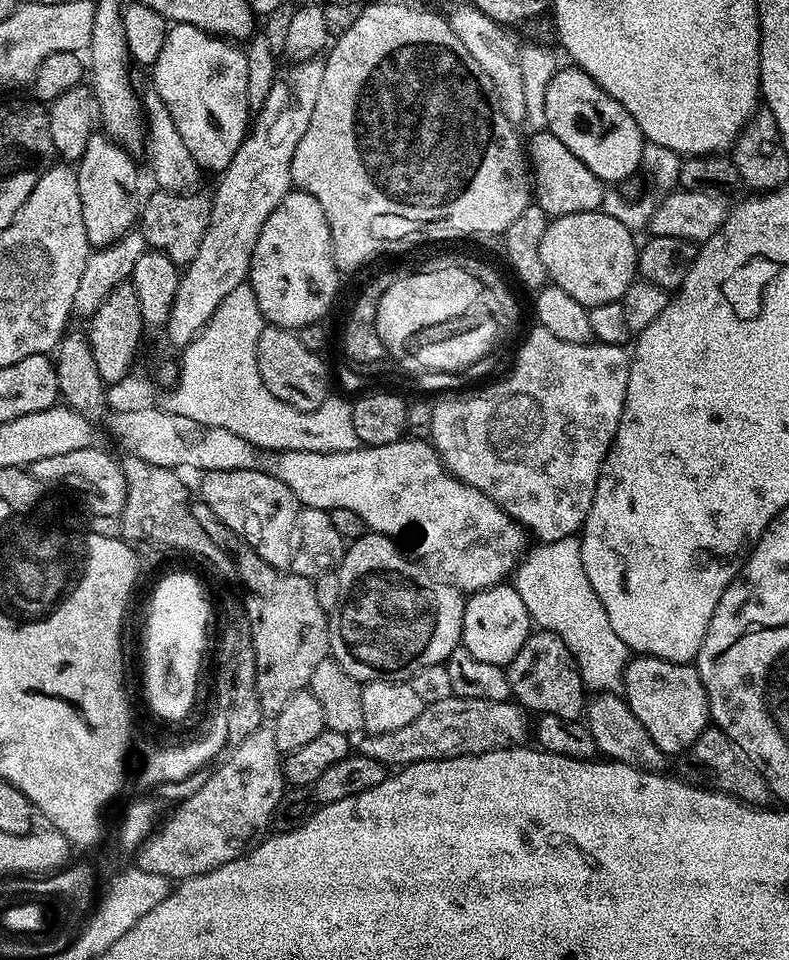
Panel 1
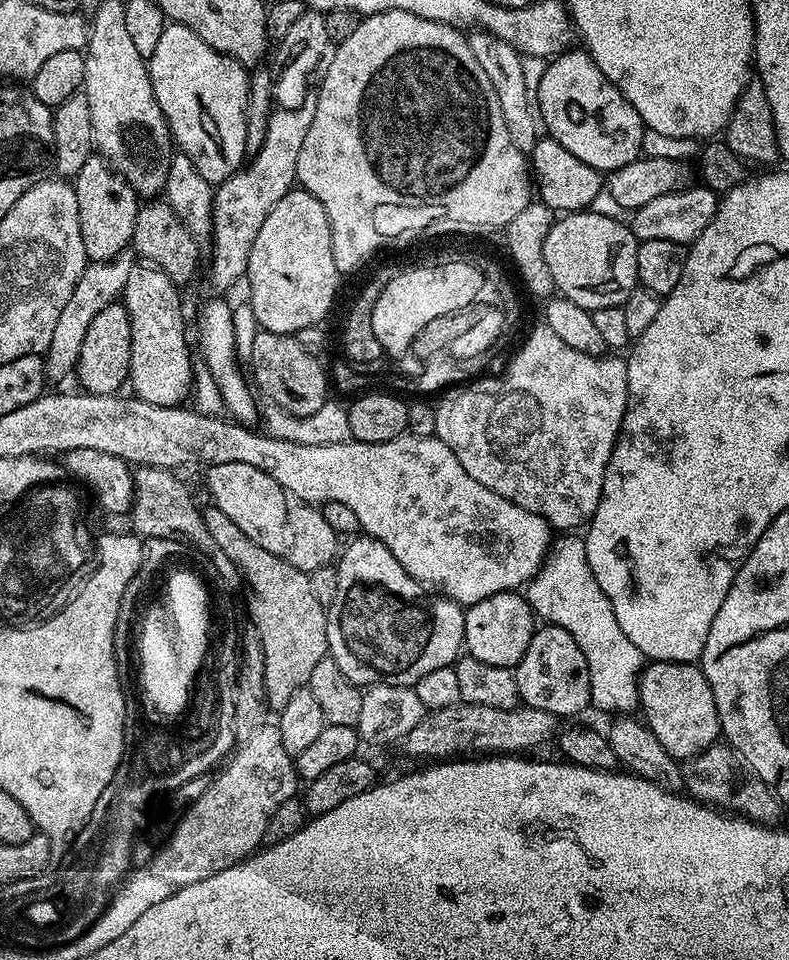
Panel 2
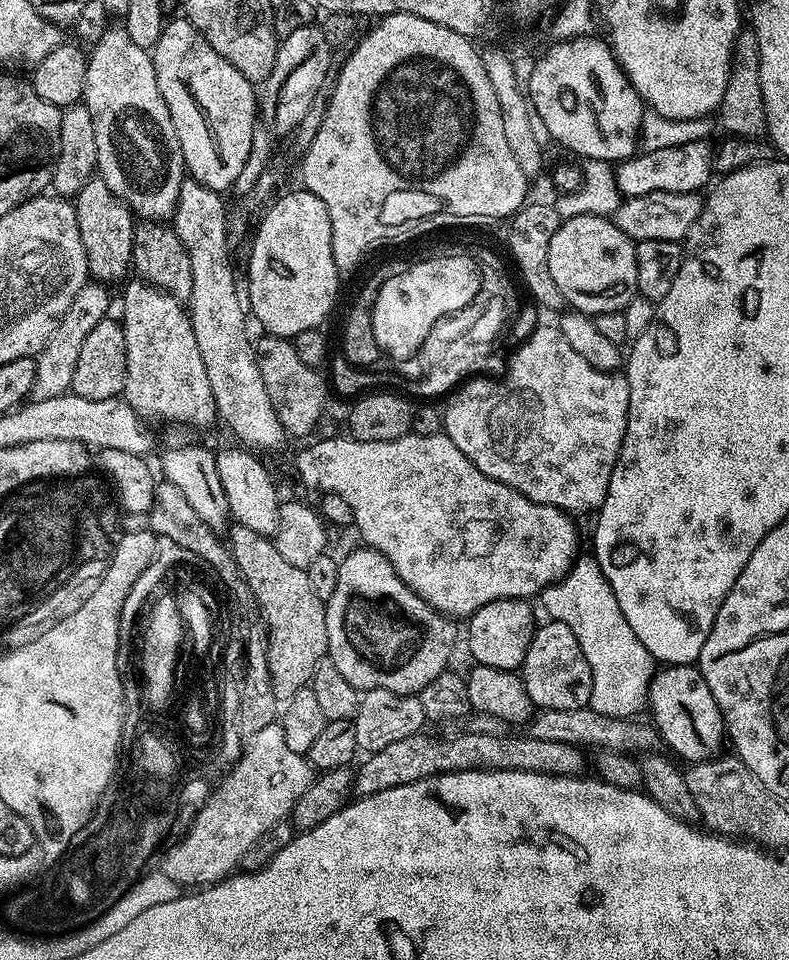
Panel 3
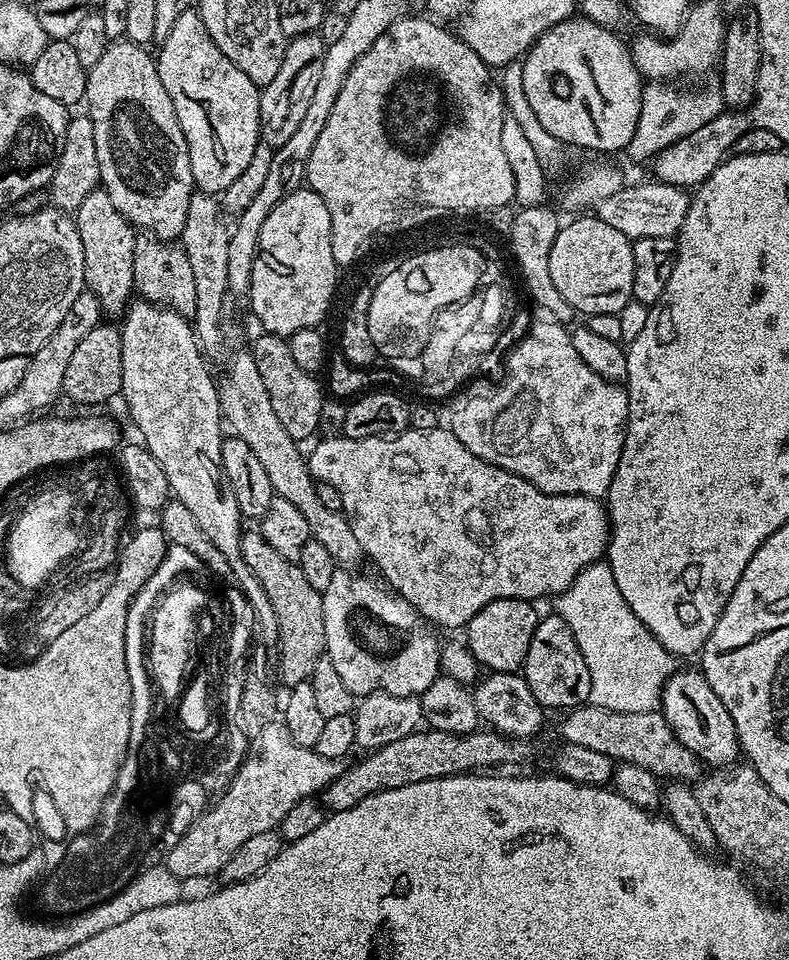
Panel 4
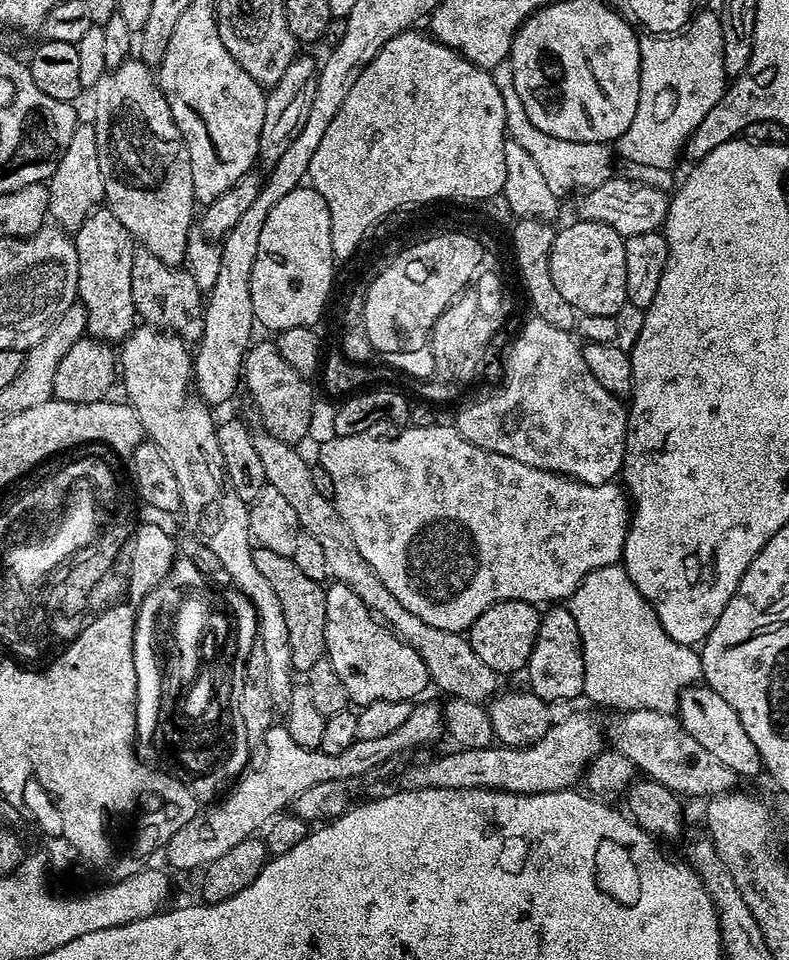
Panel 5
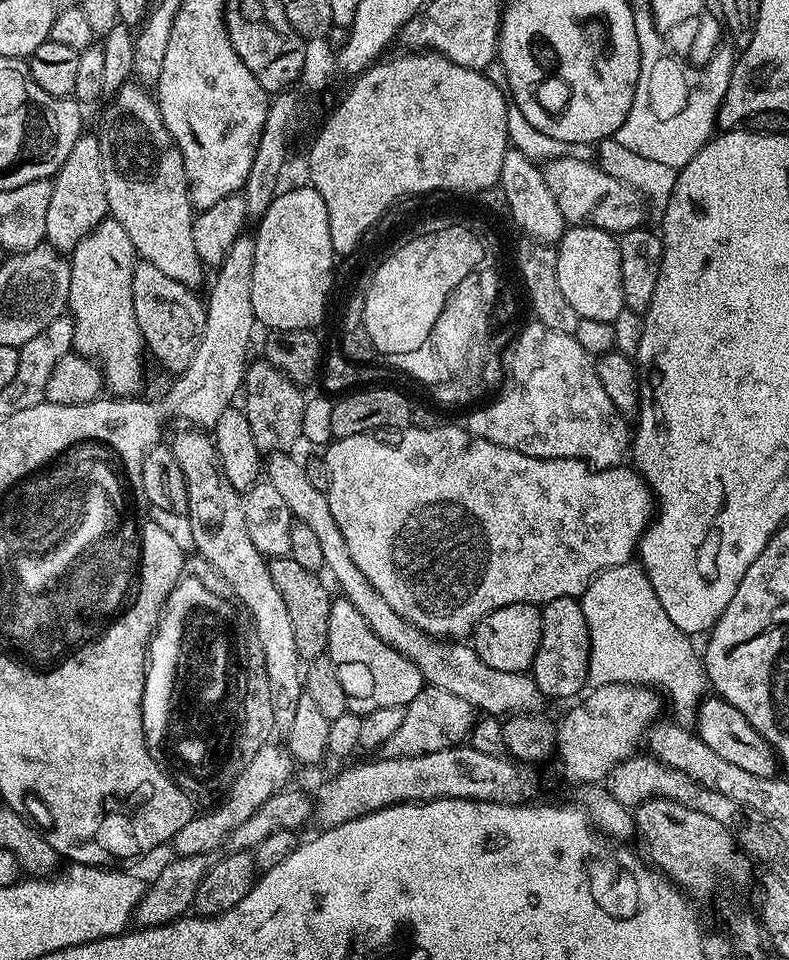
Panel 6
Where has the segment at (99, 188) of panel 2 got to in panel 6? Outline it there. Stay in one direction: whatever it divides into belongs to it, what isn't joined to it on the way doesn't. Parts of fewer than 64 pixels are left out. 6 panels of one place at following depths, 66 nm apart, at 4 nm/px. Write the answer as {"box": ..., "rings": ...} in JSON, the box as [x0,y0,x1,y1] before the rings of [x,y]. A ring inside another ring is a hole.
{"box":[67,218,146,398],"rings":[[[105,218],[103,222],[70,254],[70,294],[68,295],[67,315],[72,317],[74,326],[73,349],[80,356],[94,360],[104,376],[104,382],[109,392],[116,398],[132,398],[144,384],[144,356],[146,345],[138,330],[138,318],[134,318],[134,298],[132,283],[134,270],[138,263],[135,244],[130,240],[126,230],[116,220]]]}

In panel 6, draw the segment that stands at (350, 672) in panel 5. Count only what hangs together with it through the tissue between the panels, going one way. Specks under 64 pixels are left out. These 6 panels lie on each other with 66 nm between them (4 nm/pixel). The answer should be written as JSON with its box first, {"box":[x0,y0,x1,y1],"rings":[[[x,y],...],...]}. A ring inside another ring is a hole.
{"box":[326,598,426,714],"rings":[[[343,598],[333,599],[330,606],[326,655],[338,670],[338,682],[342,682],[342,690],[346,690],[350,712],[363,714],[382,710],[382,706],[403,708],[405,704],[414,702],[426,686],[418,666],[414,666],[410,658],[398,654],[398,650],[386,646],[386,642],[366,626],[366,618],[362,618],[362,614],[358,614],[358,610]]]}

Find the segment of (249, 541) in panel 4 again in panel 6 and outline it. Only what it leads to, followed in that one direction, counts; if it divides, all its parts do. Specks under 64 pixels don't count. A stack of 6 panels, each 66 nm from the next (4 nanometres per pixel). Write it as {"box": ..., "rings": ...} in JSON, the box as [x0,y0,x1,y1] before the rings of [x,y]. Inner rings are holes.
{"box":[268,555,334,661],"rings":[[[289,555],[271,557],[268,569],[270,578],[274,578],[274,586],[278,586],[278,594],[282,594],[282,602],[292,623],[294,646],[298,646],[301,661],[317,660],[328,650],[330,606],[334,599],[333,593],[328,593],[329,585],[324,585],[317,573],[298,566],[298,562],[294,562]]]}

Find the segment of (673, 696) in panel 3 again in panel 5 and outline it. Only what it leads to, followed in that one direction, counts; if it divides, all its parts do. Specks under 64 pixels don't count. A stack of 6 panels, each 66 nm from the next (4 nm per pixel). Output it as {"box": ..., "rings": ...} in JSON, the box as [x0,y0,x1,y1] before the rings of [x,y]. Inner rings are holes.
{"box":[678,686,762,777],"rings":[[[693,686],[684,689],[680,694],[680,706],[678,709],[680,724],[708,753],[714,754],[722,766],[730,766],[730,770],[736,772],[737,777],[761,775],[762,765],[758,746],[750,742],[750,734],[742,730],[742,722],[738,722],[738,714],[730,707],[726,698],[721,698],[714,689],[707,686]]]}

